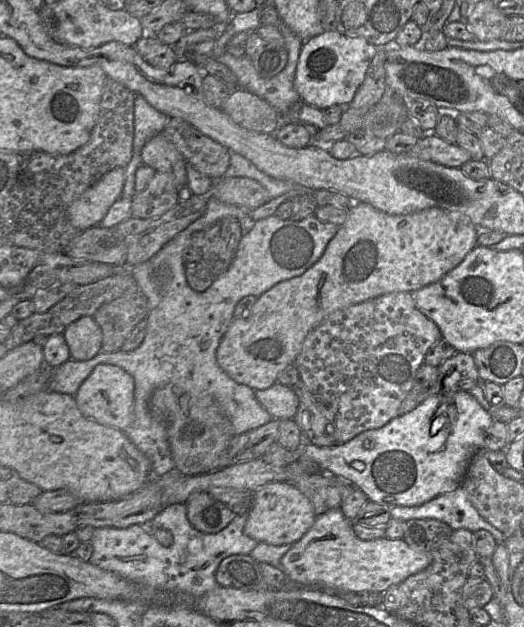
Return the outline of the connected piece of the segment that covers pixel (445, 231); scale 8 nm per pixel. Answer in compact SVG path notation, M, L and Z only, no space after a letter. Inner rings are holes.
M353 202L348 211L345 223L339 227L337 234L327 245L321 258L303 274L288 280L281 281L271 289L258 297L249 314L243 318L233 319L227 331L223 335L217 350L216 359L220 368L228 374L234 381L244 384L253 390L263 390L271 387L277 382L278 375L290 364L294 364L303 346L307 335L319 324L321 324L333 312L347 308L383 294L393 292L414 292L429 284L439 281L447 273L457 267L477 244L478 229L464 214L449 212L444 209L432 207L419 212L406 215L391 215L380 211L372 205L364 202Z

